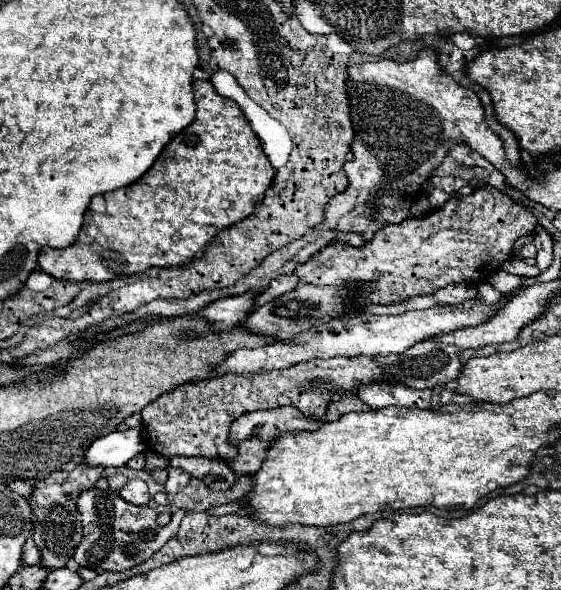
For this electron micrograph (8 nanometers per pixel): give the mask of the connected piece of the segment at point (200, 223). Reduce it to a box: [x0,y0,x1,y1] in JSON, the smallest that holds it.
[39,81,275,283]

